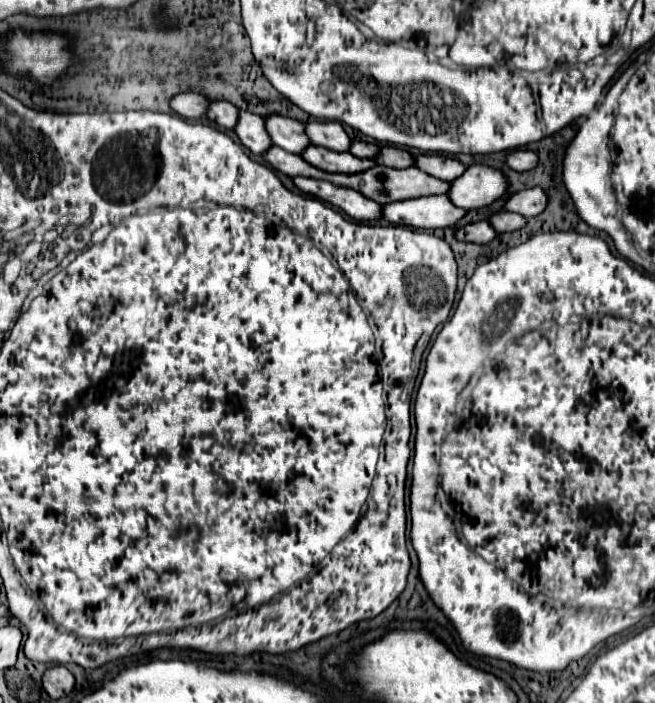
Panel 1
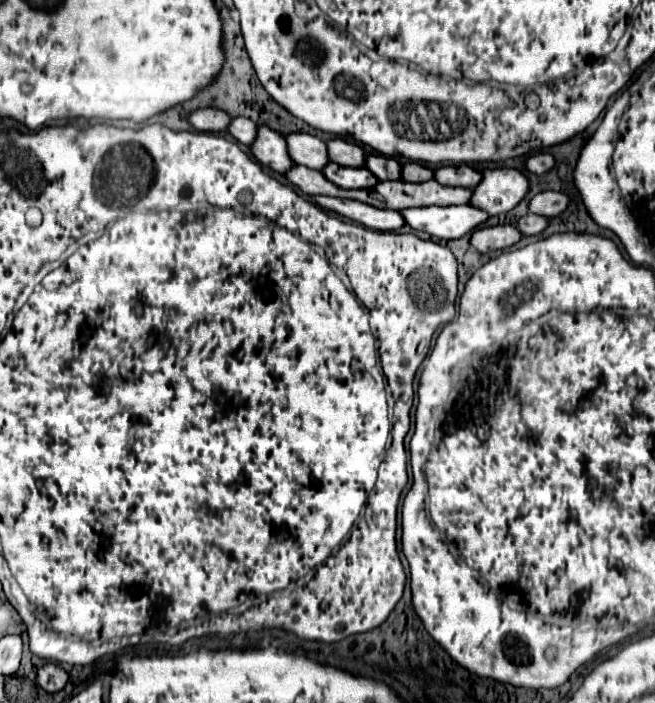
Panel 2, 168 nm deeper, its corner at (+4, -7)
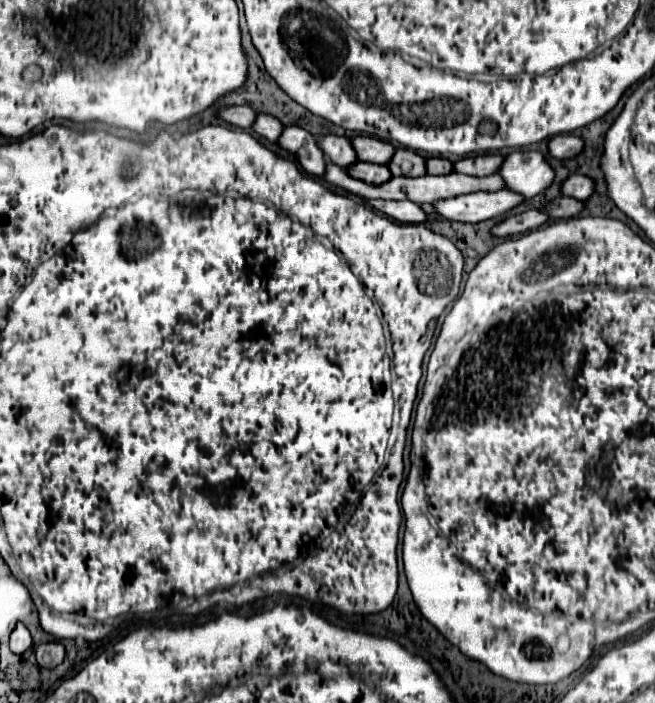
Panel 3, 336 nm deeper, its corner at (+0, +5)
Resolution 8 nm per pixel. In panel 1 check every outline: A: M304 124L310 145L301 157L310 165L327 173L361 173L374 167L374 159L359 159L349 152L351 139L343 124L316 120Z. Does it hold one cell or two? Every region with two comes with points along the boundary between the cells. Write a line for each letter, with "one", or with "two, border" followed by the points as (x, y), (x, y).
A: two, border (310, 144), (323, 146), (335, 151), (348, 152)

